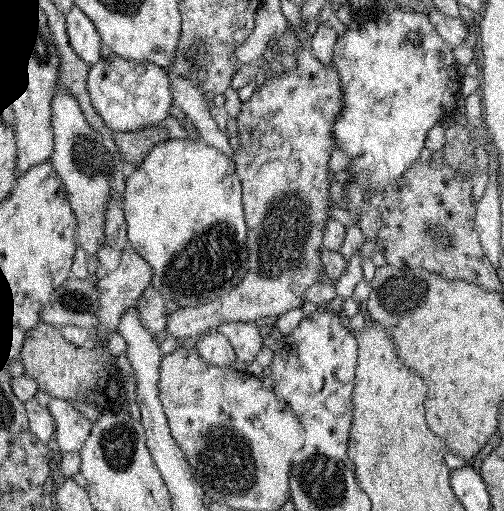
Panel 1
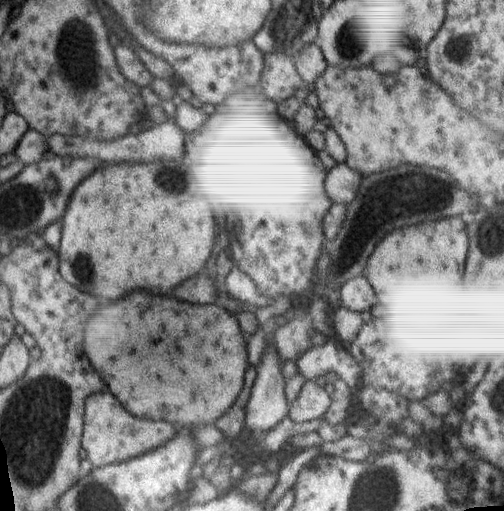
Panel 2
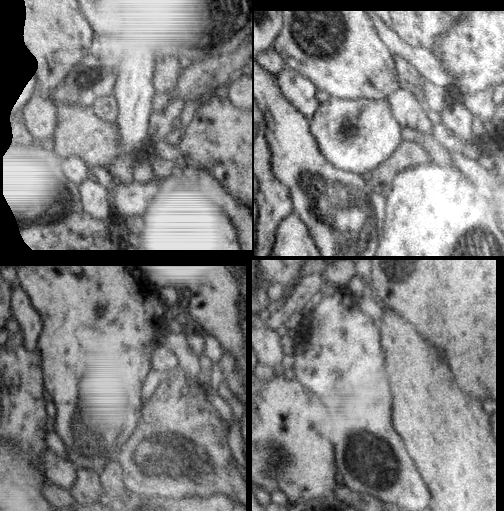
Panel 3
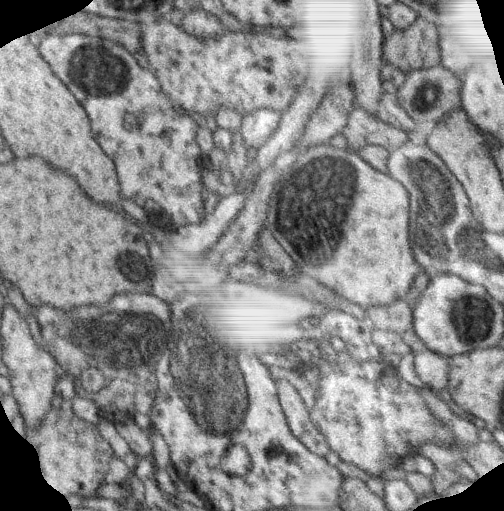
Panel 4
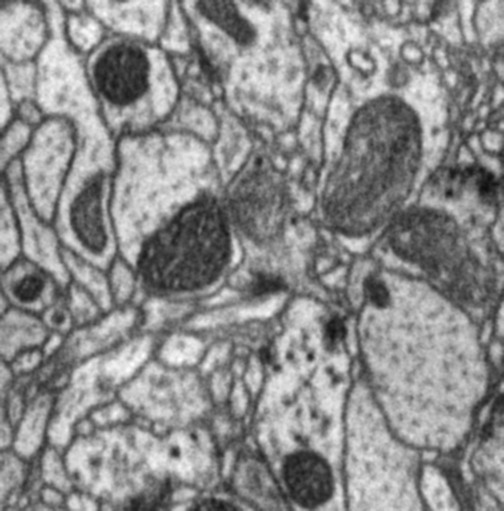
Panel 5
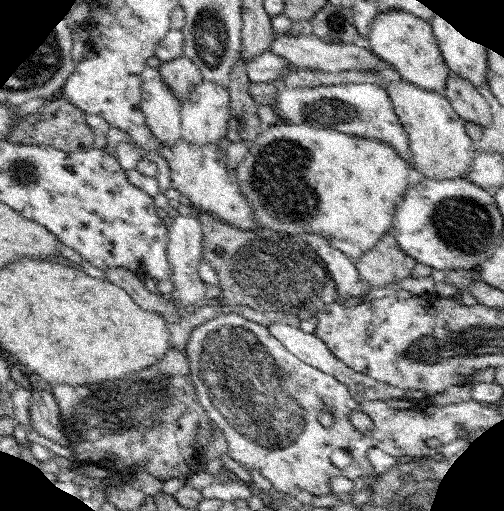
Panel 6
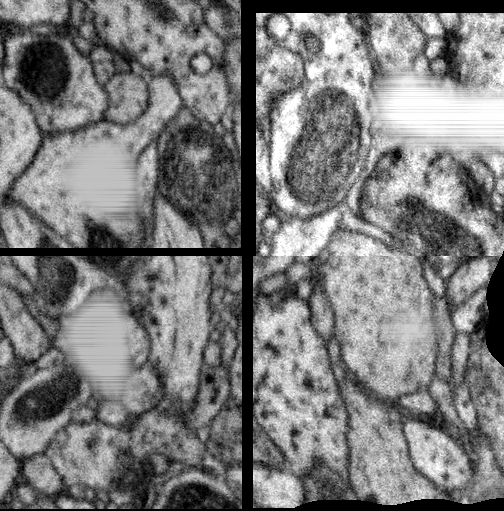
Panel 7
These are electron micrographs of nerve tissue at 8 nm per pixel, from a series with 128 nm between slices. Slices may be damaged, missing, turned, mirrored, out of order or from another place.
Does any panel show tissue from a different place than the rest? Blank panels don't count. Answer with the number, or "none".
2

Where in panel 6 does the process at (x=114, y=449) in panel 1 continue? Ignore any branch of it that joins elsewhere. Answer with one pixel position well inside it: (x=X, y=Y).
(x=126, y=27)

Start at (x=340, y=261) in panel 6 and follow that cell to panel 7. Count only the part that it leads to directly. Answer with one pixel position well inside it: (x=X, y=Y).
(x=147, y=172)

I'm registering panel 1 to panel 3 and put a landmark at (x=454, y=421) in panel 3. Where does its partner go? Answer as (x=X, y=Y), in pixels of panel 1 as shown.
(x=412, y=465)

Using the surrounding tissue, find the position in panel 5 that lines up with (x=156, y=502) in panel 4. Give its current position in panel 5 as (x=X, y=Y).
(x=485, y=81)

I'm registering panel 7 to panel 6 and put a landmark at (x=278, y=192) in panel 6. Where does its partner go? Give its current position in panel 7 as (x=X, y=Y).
(x=139, y=230)

